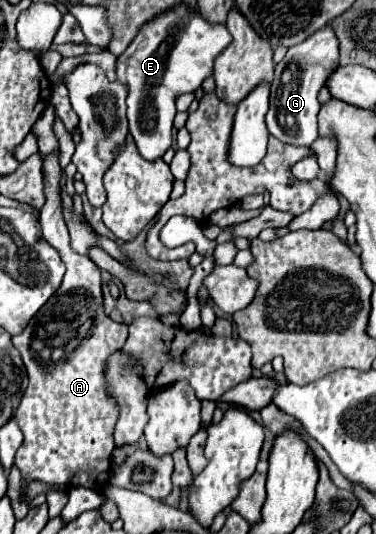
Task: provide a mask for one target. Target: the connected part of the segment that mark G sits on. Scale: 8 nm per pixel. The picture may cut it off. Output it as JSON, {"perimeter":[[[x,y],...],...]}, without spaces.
{"perimeter":[[[325,25],[323,29],[307,37],[303,43],[287,49],[283,61],[275,65],[275,77],[271,83],[267,129],[273,137],[303,147],[309,147],[317,139],[317,113],[319,113],[317,93],[337,67],[339,67],[339,39],[331,25]]]}

